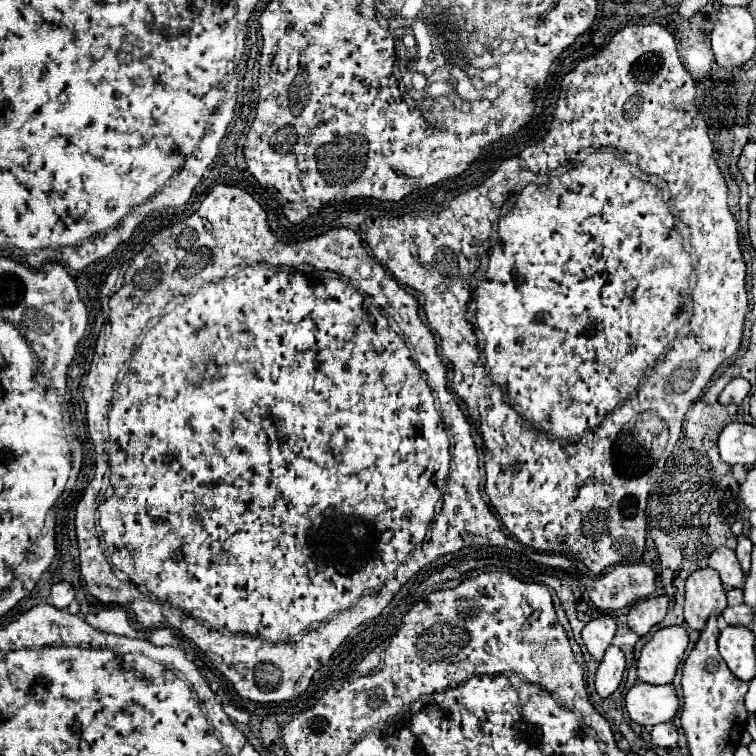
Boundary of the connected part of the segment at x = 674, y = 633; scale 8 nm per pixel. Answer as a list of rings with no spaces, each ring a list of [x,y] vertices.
[[[683,626],[657,630],[637,660],[637,678],[647,684],[669,684],[685,656],[689,638]]]

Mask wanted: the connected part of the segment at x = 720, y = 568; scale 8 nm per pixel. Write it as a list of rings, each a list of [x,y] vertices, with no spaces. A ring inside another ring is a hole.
[[[717,548],[717,550],[709,556],[709,566],[719,572],[721,582],[723,582],[725,586],[737,588],[737,586],[741,586],[743,580],[745,580],[745,572],[741,572],[741,566],[739,566],[739,560],[737,560],[737,556],[735,556],[735,550]]]

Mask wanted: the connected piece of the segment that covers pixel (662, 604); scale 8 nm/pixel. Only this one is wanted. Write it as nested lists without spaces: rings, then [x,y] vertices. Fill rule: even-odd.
[[[651,596],[639,600],[627,612],[627,624],[637,636],[645,636],[667,614],[667,596]]]

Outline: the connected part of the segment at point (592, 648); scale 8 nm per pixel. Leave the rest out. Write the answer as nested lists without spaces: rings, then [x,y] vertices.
[[[601,616],[601,618],[595,618],[589,624],[585,624],[581,638],[583,638],[583,644],[587,646],[587,652],[595,660],[603,658],[605,648],[611,644],[611,640],[615,636],[615,628],[617,628],[617,624],[609,616]]]

